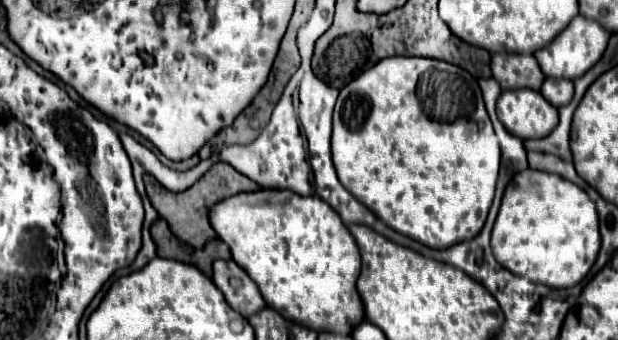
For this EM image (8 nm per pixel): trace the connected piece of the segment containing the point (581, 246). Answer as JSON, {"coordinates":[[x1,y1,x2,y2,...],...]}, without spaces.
{"coordinates":[[525,169,509,181,493,225,491,249,501,267,553,289,577,285,593,267,601,247,595,203,583,189,553,173]]}

